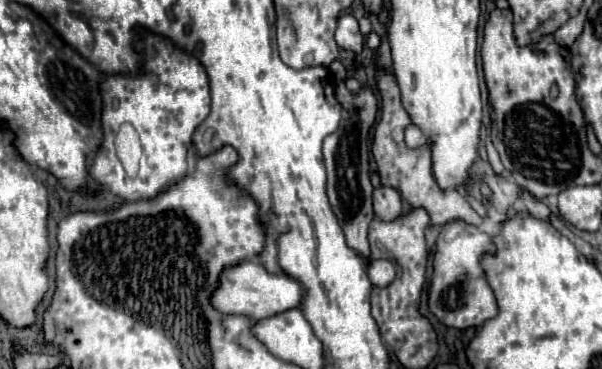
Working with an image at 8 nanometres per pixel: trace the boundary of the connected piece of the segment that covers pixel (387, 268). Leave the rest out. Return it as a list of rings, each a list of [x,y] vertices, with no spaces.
[[[387,259],[369,261],[369,281],[375,287],[387,287],[395,279],[395,267]]]

